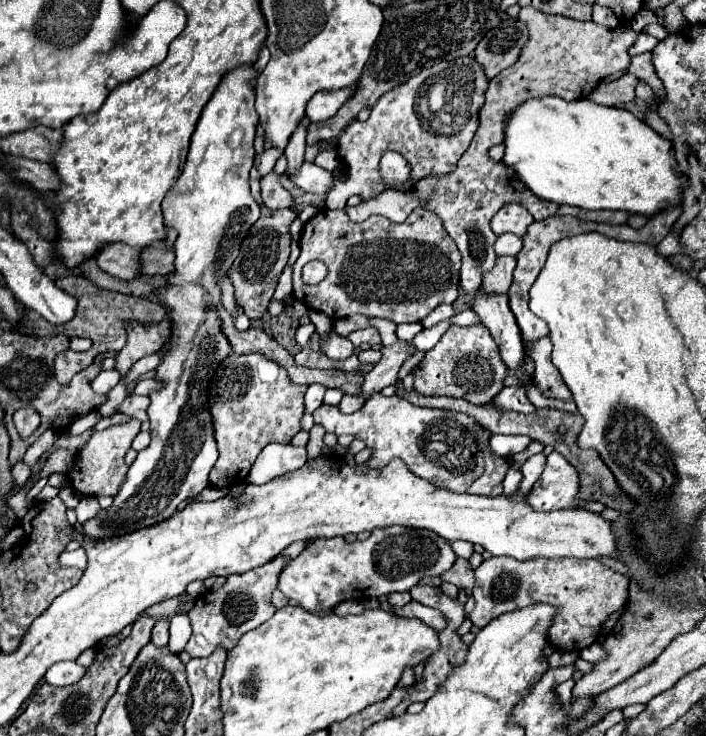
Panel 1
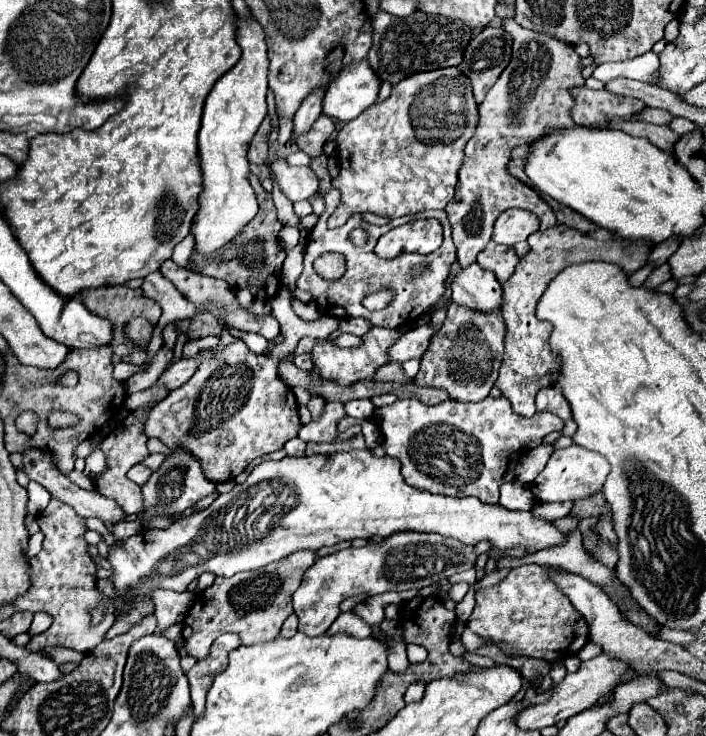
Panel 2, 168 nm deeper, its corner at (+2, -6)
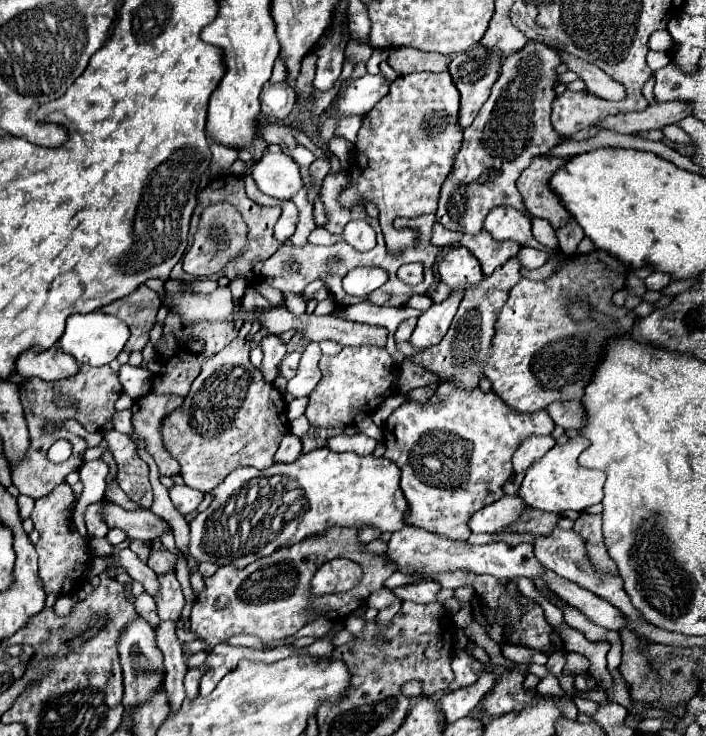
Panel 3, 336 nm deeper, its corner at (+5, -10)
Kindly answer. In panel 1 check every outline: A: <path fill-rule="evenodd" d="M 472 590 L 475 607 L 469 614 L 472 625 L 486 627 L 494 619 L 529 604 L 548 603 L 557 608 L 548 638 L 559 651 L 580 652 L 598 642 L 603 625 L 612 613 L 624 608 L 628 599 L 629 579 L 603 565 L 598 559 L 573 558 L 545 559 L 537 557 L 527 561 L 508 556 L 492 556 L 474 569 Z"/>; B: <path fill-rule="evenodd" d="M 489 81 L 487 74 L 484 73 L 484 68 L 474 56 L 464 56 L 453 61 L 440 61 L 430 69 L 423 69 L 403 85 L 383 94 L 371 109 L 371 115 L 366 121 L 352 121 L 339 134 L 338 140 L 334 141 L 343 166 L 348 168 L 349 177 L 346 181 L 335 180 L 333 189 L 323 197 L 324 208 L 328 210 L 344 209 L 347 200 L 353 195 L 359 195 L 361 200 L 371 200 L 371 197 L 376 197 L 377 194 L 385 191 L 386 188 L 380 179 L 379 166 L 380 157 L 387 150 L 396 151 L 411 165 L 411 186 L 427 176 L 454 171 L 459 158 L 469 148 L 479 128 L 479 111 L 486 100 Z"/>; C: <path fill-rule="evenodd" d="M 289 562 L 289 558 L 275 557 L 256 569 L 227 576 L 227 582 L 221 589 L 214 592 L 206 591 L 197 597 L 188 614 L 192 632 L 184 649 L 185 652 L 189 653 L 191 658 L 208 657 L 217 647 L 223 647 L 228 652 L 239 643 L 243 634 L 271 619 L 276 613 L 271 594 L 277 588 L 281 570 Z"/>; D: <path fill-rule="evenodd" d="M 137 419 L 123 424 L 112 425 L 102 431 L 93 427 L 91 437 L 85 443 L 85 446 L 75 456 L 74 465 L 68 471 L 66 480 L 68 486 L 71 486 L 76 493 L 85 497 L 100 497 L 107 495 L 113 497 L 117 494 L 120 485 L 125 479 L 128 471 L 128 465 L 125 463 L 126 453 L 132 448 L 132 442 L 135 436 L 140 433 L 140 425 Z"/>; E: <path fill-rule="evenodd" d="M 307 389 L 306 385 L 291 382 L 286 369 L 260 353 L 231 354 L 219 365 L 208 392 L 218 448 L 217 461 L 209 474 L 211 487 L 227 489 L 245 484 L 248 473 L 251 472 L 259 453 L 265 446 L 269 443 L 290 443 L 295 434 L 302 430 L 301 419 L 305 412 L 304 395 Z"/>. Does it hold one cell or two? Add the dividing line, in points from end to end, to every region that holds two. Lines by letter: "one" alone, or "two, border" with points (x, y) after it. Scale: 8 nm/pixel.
A: one
B: one
C: one
D: one
E: one

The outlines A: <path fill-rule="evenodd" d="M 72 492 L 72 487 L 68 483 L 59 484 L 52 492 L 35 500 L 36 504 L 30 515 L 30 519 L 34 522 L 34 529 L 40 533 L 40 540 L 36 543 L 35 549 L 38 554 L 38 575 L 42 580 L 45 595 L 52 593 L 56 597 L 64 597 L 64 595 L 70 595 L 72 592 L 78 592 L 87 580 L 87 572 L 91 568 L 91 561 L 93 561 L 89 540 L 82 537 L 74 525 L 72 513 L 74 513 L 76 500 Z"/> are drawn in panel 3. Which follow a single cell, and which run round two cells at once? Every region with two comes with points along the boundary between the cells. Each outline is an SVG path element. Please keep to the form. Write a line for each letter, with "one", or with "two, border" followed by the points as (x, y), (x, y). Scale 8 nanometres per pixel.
A: one

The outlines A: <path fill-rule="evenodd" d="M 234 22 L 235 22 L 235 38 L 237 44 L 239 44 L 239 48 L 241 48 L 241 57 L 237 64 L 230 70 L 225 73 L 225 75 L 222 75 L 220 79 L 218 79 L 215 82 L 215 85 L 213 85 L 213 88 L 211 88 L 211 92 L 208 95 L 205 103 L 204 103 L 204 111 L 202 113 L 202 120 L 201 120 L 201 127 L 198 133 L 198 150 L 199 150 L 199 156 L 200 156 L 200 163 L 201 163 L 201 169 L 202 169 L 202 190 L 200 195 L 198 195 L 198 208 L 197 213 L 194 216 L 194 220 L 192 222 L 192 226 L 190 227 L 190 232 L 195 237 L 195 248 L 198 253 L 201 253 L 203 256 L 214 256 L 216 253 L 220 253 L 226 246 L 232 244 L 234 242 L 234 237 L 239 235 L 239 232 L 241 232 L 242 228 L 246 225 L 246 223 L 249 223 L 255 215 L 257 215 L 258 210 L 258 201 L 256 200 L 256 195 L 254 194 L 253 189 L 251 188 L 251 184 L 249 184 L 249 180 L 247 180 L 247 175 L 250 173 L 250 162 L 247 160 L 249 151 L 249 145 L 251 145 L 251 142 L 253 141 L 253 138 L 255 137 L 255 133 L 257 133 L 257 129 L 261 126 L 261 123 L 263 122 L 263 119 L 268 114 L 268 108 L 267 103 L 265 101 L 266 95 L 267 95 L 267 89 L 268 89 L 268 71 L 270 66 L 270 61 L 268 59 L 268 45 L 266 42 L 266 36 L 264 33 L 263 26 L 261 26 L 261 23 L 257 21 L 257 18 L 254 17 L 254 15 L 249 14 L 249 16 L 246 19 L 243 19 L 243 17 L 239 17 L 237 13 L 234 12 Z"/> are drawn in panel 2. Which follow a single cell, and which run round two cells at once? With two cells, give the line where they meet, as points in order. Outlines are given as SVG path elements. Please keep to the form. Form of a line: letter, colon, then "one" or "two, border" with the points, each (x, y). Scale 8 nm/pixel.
A: one

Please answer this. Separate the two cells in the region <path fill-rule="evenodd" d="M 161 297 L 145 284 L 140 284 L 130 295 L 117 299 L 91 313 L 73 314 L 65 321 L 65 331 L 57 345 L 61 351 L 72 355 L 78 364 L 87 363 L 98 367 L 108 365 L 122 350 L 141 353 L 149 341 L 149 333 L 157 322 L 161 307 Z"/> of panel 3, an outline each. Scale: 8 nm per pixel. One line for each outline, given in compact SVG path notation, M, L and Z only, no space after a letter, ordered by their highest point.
M140 284L130 295L117 299L100 309L117 317L129 327L130 336L124 347L128 353L141 353L149 341L149 333L157 322L161 297L145 284Z
M100 310L85 314L73 314L65 321L65 331L57 345L61 351L72 355L78 364L87 363L98 367L108 365L113 359L116 359L120 352L124 350L126 342L130 336L129 327L117 317L108 315Z

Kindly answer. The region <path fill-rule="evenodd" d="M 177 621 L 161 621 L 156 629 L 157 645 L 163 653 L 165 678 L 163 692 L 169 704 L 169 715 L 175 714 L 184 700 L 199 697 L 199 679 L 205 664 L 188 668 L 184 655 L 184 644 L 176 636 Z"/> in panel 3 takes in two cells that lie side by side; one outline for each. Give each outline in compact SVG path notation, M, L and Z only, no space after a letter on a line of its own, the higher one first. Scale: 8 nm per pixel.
M161 621L156 629L157 645L163 653L165 678L163 692L169 704L169 715L175 714L186 700L184 689L184 676L189 668L187 667L184 655L184 644L176 636L177 621Z
M205 664L189 668L185 673L183 684L186 692L186 699L192 700L199 697L199 679L202 677Z

